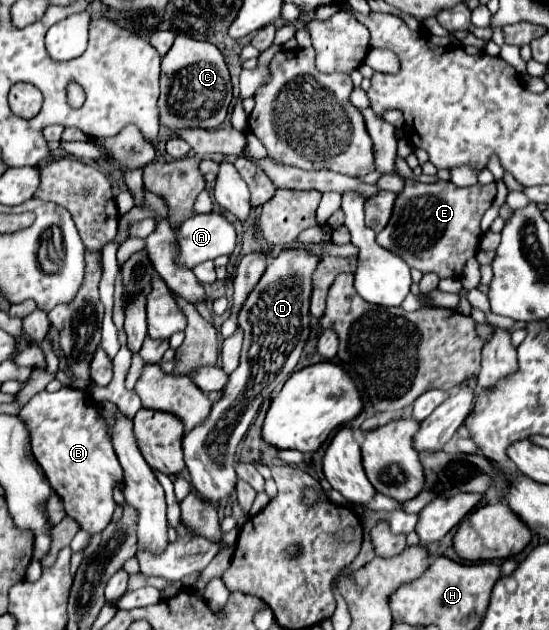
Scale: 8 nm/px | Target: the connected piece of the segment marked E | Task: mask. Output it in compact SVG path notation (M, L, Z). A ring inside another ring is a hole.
M406 179L402 195L396 197L394 213L376 243L394 251L410 267L422 273L436 273L440 277L460 277L468 259L476 257L480 245L480 219L496 197L496 183L456 187L454 183L414 183ZM476 247L476 249L474 249Z

